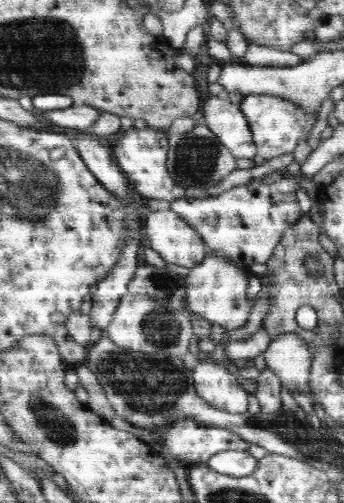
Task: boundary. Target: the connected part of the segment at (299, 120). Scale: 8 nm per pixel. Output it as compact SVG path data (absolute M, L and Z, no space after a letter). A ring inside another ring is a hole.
M260 94L259 96L244 96L239 104L240 110L248 120L248 127L252 132L253 144L256 145L258 156L266 160L282 156L282 154L294 153L300 140L306 141L316 124L316 118L307 114L300 106L290 100Z

